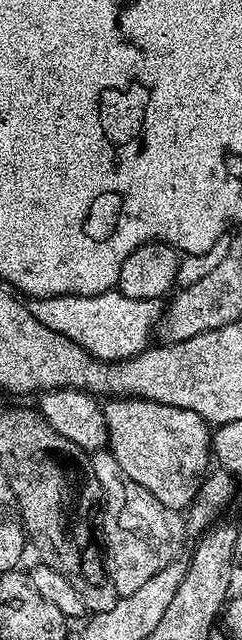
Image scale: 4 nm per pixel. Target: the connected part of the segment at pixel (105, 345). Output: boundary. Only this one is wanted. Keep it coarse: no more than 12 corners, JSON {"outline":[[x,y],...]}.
{"outline":[[113,290],[45,296],[42,326],[94,358],[129,360],[149,347],[159,299]]}

